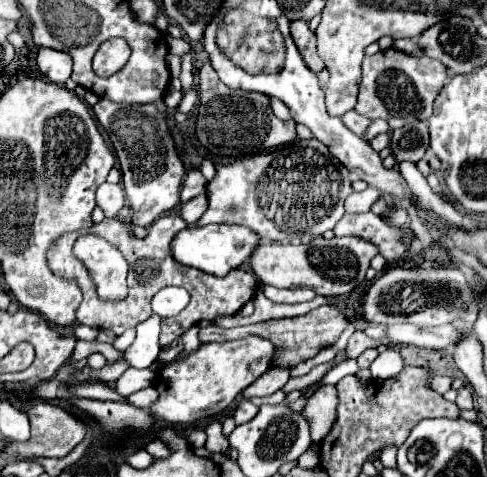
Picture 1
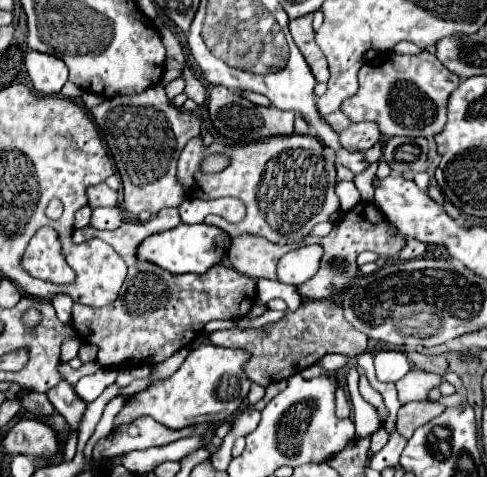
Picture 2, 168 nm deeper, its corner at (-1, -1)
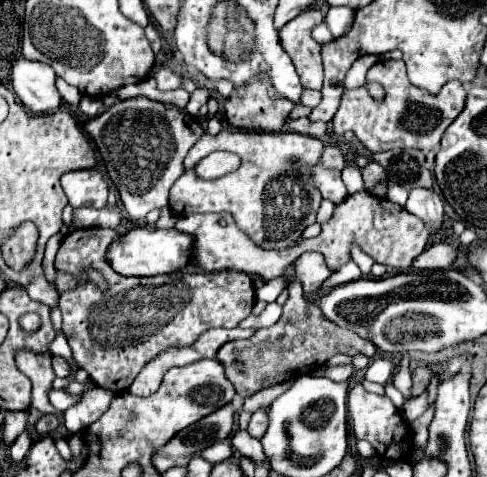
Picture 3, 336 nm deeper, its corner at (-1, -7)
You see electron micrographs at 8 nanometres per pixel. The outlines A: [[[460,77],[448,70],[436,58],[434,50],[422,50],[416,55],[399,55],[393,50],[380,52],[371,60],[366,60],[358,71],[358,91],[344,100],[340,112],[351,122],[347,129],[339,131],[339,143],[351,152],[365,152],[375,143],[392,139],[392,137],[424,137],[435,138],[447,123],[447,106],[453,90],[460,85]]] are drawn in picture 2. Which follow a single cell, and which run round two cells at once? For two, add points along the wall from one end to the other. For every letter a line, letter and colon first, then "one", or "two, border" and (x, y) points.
A: two, border (351, 122), (373, 122), (382, 139)

